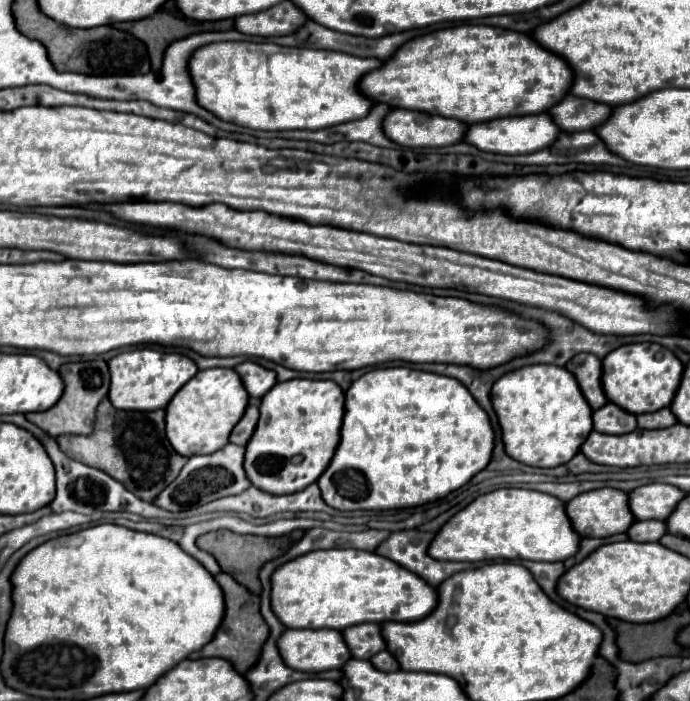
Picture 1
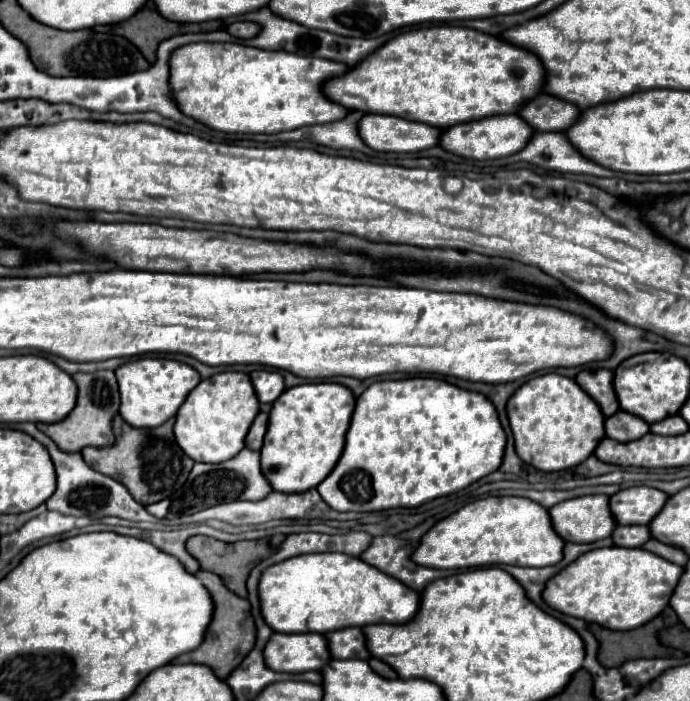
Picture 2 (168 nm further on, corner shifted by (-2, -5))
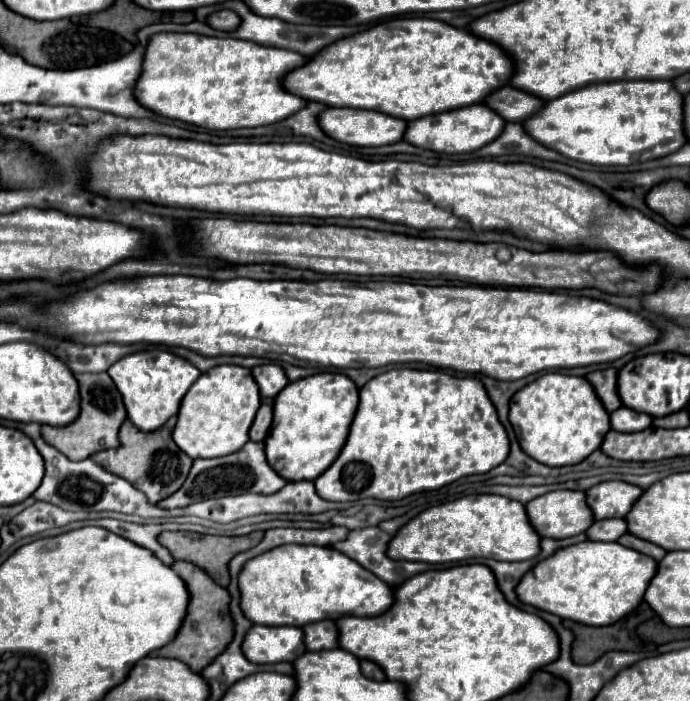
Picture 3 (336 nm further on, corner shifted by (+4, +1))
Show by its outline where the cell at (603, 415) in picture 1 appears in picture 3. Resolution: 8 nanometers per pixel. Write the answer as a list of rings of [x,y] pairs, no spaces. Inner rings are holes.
[[[622,406],[620,410],[610,414],[610,424],[618,432],[640,432],[652,426],[652,416]]]

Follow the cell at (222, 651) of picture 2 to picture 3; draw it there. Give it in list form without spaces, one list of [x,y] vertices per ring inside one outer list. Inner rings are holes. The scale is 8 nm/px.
[[[174,562],[170,568],[186,582],[186,588],[190,594],[188,614],[184,616],[174,640],[162,646],[160,650],[156,650],[152,656],[176,658],[184,662],[192,672],[202,672],[202,668],[208,666],[228,646],[228,642],[232,642],[234,622],[228,612],[230,594],[226,588],[212,582],[212,578],[208,578],[208,574],[204,574],[198,566],[192,566],[188,562]]]

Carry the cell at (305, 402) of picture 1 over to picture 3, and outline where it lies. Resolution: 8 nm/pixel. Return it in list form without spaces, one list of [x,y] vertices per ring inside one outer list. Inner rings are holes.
[[[320,372],[290,382],[274,398],[274,422],[266,438],[270,466],[286,480],[314,480],[340,454],[358,408],[356,384],[340,372]]]

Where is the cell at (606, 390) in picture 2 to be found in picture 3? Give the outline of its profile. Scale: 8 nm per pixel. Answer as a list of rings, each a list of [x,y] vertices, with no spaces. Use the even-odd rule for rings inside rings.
[[[616,368],[590,372],[586,378],[594,386],[598,398],[602,400],[602,404],[608,412],[614,412],[622,406],[622,400],[618,396],[618,370]]]

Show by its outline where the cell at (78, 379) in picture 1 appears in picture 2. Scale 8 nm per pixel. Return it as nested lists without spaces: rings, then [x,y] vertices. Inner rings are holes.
[[[98,370],[92,374],[74,374],[72,380],[78,386],[78,400],[66,420],[54,424],[36,424],[46,436],[50,436],[64,452],[80,452],[84,446],[110,446],[114,442],[112,416],[118,412],[118,384],[112,370]]]

